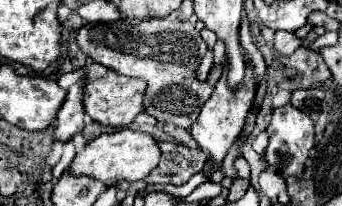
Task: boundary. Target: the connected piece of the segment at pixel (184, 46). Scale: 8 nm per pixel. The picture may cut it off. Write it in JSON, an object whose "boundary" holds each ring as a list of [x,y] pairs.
{"boundary":[[[197,16],[189,20],[161,18],[145,20],[139,24],[117,20],[117,22],[95,22],[85,24],[77,32],[79,48],[95,62],[113,68],[125,76],[139,76],[147,80],[145,112],[155,116],[159,122],[171,122],[181,128],[191,128],[197,120],[201,106],[213,94],[213,86],[197,78],[197,68],[207,52],[207,44],[195,30]]]}

